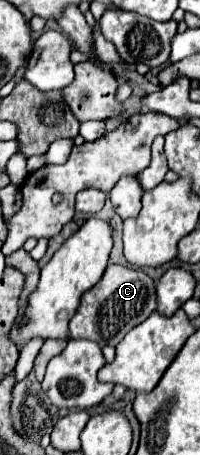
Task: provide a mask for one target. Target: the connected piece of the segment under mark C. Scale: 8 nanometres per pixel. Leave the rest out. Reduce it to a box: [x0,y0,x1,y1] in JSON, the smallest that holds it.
[70,265,156,345]

